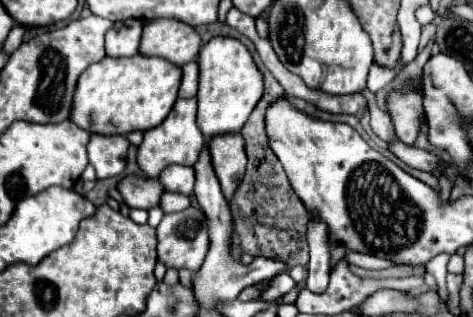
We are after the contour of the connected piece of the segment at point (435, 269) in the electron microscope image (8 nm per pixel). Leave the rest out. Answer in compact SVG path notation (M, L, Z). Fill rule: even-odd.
M442 253L431 259L426 265L426 272L432 274L437 282L438 287L445 285L445 291L447 291L446 276L447 270L446 266L451 255L447 253Z

